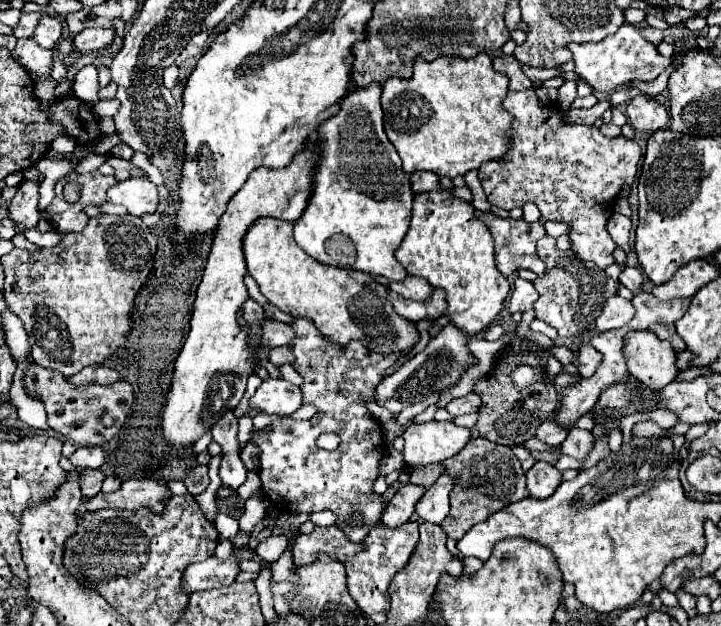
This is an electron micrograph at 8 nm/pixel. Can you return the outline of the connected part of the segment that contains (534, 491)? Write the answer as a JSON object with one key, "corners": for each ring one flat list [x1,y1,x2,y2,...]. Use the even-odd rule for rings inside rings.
{"corners":[[538,460,534,464,534,468,530,468,530,472,526,474,528,480,528,490,530,496,534,498,548,498,556,492,556,488,562,482,562,472,550,464,546,464,544,460]]}

